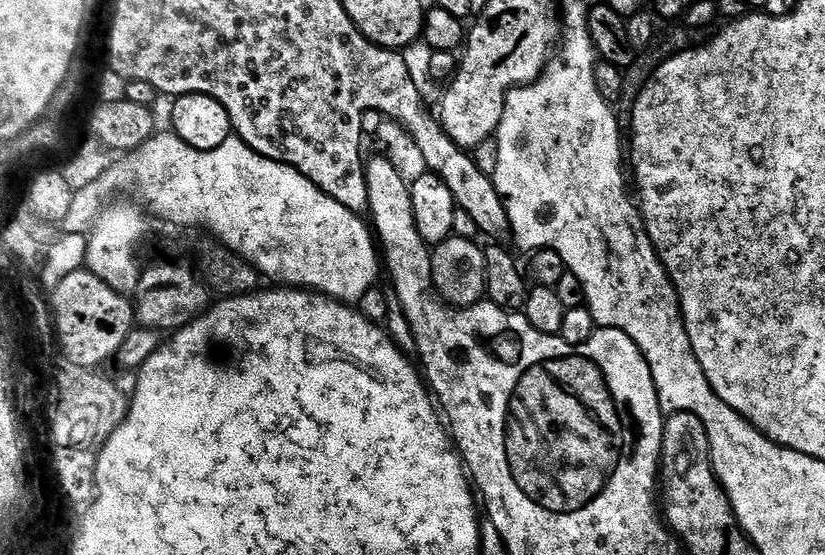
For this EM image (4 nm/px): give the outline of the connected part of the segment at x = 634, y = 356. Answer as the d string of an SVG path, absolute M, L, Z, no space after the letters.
M597 327L592 330L589 339L578 346L578 349L598 363L613 401L621 407L626 406L636 420L639 442L648 448L662 443L664 428L660 425L660 419L666 414L661 406L648 404L648 396L657 396L655 380L644 354L634 340L621 329Z

